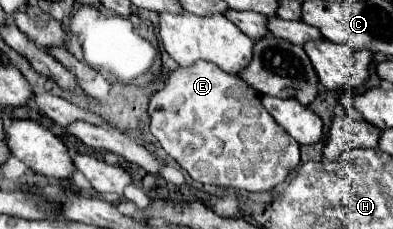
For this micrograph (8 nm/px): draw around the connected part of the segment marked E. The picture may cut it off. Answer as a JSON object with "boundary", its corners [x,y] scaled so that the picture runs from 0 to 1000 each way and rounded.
{"boundary":[[[501,262],[486,288],[450,288],[430,314],[415,384],[379,419],[374,489],[384,515],[384,585],[405,611],[415,655],[511,803],[613,821],[634,838],[690,830],[761,716],[761,629],[684,507],[664,454],[659,402],[608,349],[608,332],[588,332],[537,271]]]}

